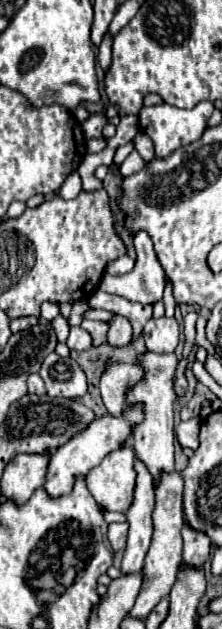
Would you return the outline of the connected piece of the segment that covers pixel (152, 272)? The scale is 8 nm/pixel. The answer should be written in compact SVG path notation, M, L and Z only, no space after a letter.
M146 231L134 233L136 247L136 267L120 277L104 277L100 283L100 291L120 295L128 301L138 303L154 303L162 299L164 291L164 269L156 259L152 239Z

